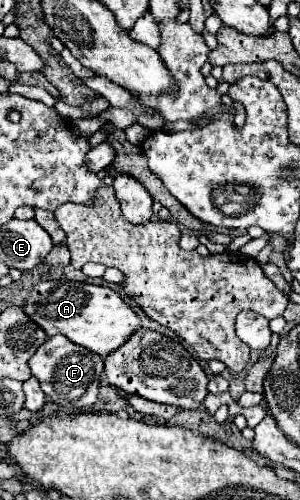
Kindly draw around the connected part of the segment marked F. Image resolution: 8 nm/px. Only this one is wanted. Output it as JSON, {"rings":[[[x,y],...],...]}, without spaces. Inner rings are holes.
{"rings":[[[56,334],[46,338],[46,342],[30,358],[30,370],[40,380],[40,388],[44,390],[44,394],[48,394],[52,402],[66,406],[68,410],[86,410],[96,402],[104,360],[102,356],[70,342],[66,336]],[[46,368],[48,368],[48,374],[46,374]],[[50,368],[52,368],[52,374],[50,374]]]}

